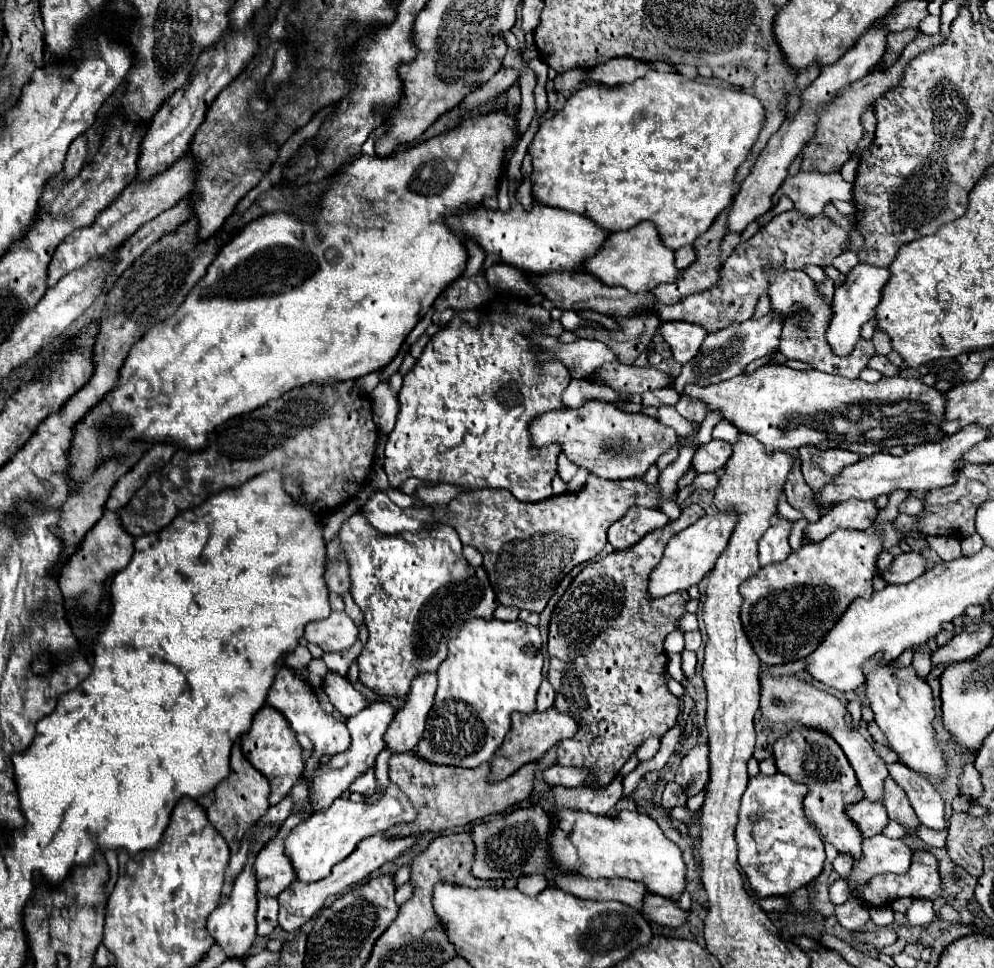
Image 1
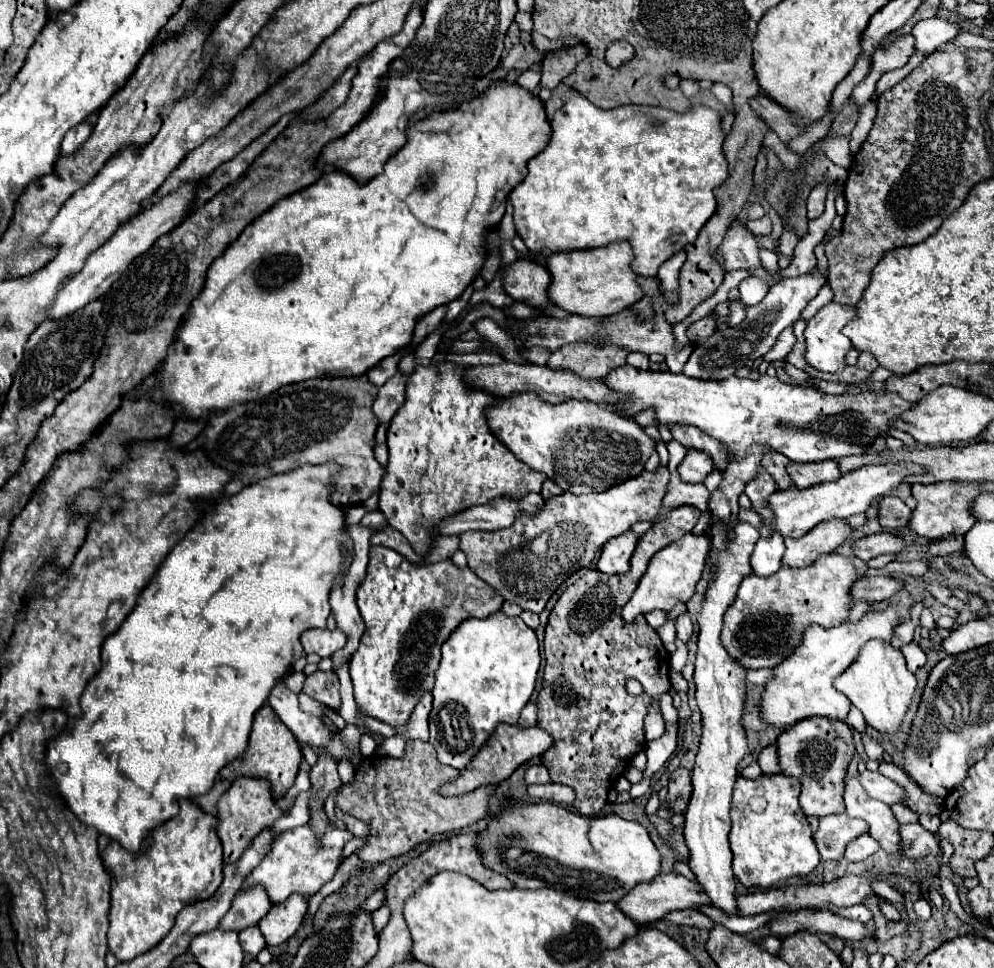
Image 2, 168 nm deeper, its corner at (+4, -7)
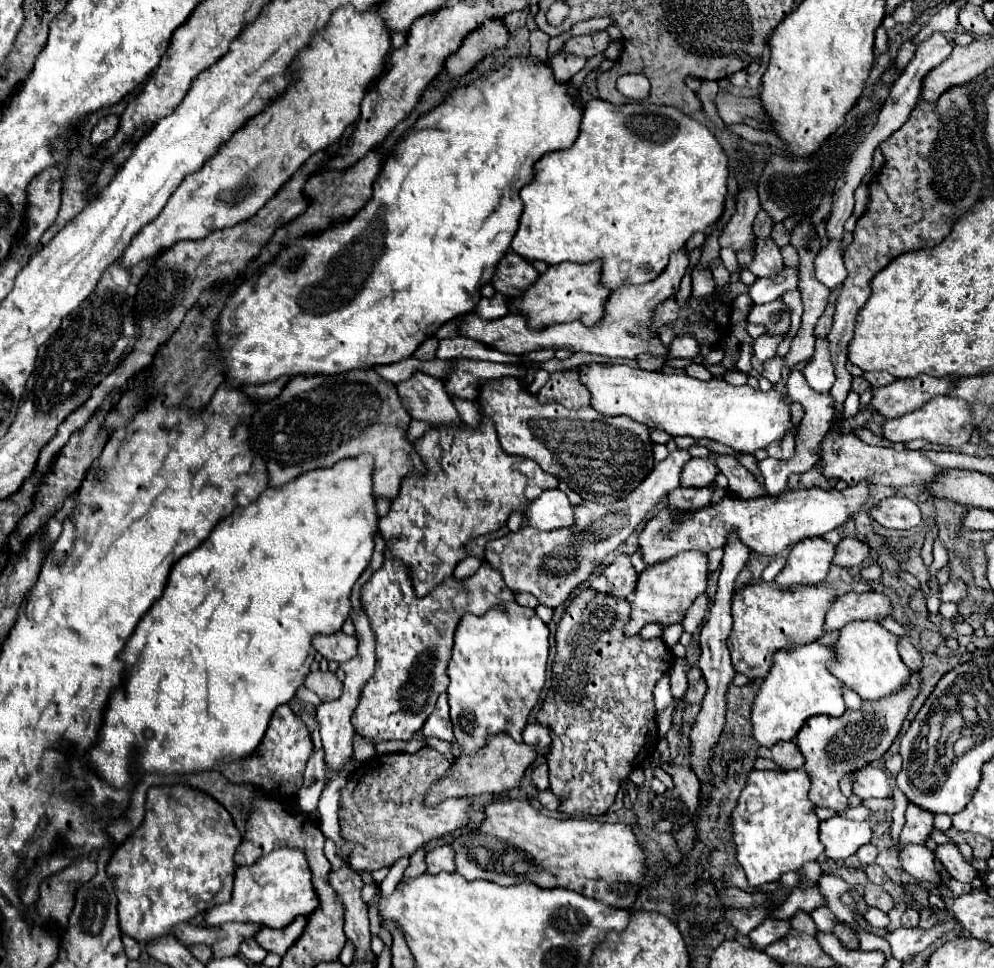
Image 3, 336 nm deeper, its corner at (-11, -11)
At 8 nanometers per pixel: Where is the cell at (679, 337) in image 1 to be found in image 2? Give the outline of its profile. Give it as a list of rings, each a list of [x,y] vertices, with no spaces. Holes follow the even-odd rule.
[[[641,278],[641,284],[645,286],[645,296],[653,296],[653,308],[657,312],[657,316],[649,322],[639,320],[639,316],[635,314],[635,310],[627,308],[619,314],[607,316],[607,318],[583,318],[583,316],[569,316],[565,320],[559,318],[535,318],[535,320],[527,320],[527,330],[523,336],[523,344],[525,346],[545,346],[551,352],[555,352],[559,346],[569,344],[569,342],[599,342],[599,344],[617,344],[629,352],[641,352],[641,354],[663,354],[667,368],[671,372],[681,372],[687,358],[693,352],[693,344],[687,344],[683,348],[677,348],[675,344],[675,334],[673,334],[673,326],[663,318],[663,310],[659,308],[659,284],[657,278]]]

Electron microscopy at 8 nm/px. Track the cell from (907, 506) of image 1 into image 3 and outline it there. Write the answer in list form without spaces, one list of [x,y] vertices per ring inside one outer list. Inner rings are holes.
[[[890,496],[880,500],[876,506],[872,506],[870,516],[886,526],[896,530],[908,530],[920,524],[920,508],[916,502],[900,496]]]

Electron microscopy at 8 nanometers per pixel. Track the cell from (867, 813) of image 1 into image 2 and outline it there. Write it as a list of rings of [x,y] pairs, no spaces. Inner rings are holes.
[[[833,814],[819,818],[819,830],[815,832],[815,844],[821,860],[841,860],[845,846],[869,830],[865,820],[851,818],[847,814]]]

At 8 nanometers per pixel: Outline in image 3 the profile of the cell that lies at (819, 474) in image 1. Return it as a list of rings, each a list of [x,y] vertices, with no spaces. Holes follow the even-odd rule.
[[[814,466],[812,470],[804,472],[804,474],[792,474],[788,478],[788,488],[812,488],[812,486],[818,486],[822,490],[832,490],[836,484],[836,478],[824,478],[822,472],[820,472],[820,466]]]

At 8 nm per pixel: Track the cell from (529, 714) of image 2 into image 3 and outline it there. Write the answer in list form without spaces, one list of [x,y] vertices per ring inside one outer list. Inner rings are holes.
[[[538,722],[526,726],[524,742],[530,746],[536,746],[540,756],[548,756],[548,752],[550,752],[550,732],[544,726],[540,726]]]

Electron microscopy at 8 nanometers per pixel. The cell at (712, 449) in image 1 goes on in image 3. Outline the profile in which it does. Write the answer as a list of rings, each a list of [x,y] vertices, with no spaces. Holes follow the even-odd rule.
[[[692,458],[690,462],[686,462],[686,466],[682,470],[680,484],[694,486],[694,488],[710,486],[714,482],[716,474],[718,474],[718,468],[712,464],[710,458]]]

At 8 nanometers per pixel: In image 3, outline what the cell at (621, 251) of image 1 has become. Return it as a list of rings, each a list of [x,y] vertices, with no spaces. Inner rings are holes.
[[[562,262],[550,266],[544,274],[536,278],[536,282],[526,292],[522,292],[516,298],[508,298],[508,310],[510,314],[524,316],[532,330],[574,320],[580,320],[584,326],[592,326],[604,316],[604,302],[610,294],[608,288],[600,286],[600,270],[602,262],[588,262],[588,264]]]

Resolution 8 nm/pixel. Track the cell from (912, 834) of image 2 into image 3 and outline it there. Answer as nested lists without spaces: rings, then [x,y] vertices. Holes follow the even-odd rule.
[[[944,844],[944,846],[938,846],[934,850],[936,858],[944,864],[944,868],[948,870],[948,874],[964,884],[970,884],[978,874],[976,870],[964,860],[964,856],[958,852],[958,848],[954,844]]]

